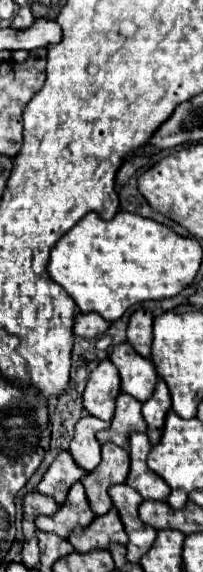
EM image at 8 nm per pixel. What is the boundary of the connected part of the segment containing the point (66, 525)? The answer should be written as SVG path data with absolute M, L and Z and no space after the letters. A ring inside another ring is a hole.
M78 481L78 483L74 483L70 487L66 503L58 509L58 513L52 515L52 517L40 515L36 519L36 527L40 531L46 531L46 533L56 533L60 537L68 537L76 525L86 527L94 517L96 515L90 509L90 503L88 503L88 497L84 493L84 487Z

